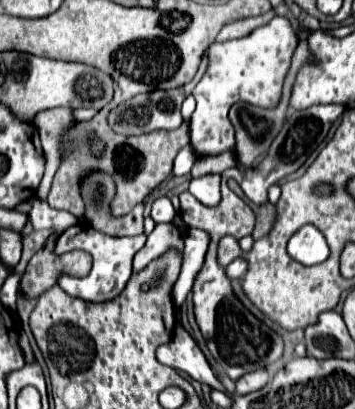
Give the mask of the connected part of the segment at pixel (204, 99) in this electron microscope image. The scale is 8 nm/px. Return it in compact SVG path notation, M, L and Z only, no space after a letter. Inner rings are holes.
M274 17L270 23L254 29L246 37L210 45L208 71L192 93L196 99L196 111L190 119L190 145L196 157L210 157L222 153L236 155L234 127L228 119L230 107L236 101L254 103L262 109L276 107L282 97L282 85L288 75L296 47L298 35L286 17Z

